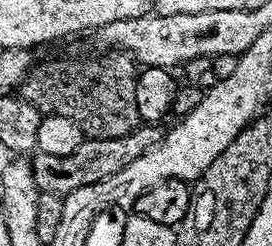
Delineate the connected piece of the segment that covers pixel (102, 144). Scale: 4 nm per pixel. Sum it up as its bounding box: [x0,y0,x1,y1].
[31,125,166,196]

